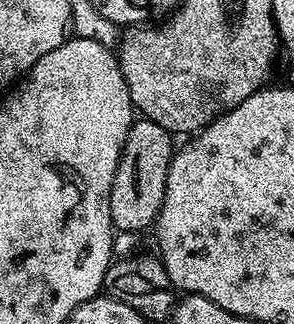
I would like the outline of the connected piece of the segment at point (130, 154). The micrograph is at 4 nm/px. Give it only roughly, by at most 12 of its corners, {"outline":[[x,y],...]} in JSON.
{"outline":[[134,119],[111,186],[117,232],[156,221],[175,151],[163,126]]}

